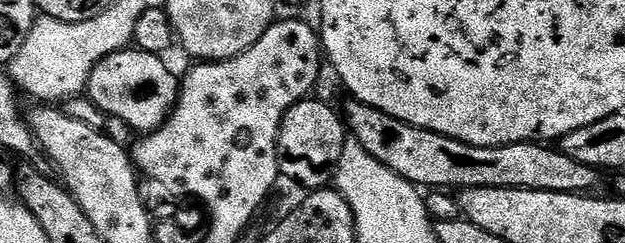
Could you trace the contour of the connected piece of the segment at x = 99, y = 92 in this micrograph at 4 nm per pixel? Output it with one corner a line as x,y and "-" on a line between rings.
138,48
118,50
93,68
85,94
98,110
108,118
125,120
132,131
150,132
158,128
171,115
175,101
179,99
180,79
163,63
158,54
150,54

